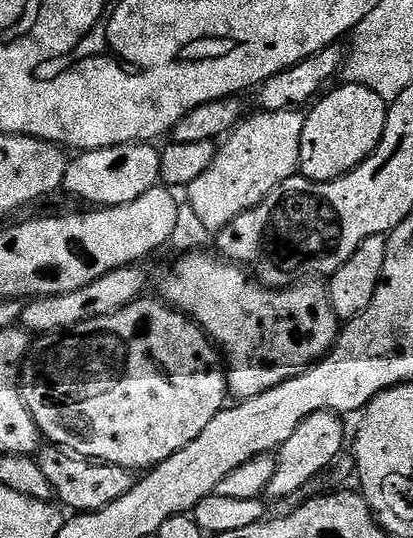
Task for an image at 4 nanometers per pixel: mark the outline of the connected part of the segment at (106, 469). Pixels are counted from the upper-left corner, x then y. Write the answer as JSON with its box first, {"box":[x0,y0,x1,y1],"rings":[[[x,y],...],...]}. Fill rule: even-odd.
{"box":[37,449,136,513],"rings":[[[46,449],[37,456],[40,469],[44,469],[44,477],[48,477],[48,485],[52,485],[54,499],[63,508],[71,507],[74,513],[99,511],[122,497],[134,488],[136,479],[131,472],[111,463],[99,463],[88,459],[80,459],[61,449]]]}

